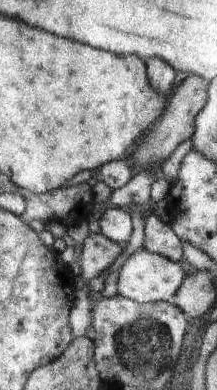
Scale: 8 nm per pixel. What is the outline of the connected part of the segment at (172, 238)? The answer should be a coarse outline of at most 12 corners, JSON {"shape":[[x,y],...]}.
{"shape":[[152,212],[145,216],[143,248],[174,262],[181,239]]}

